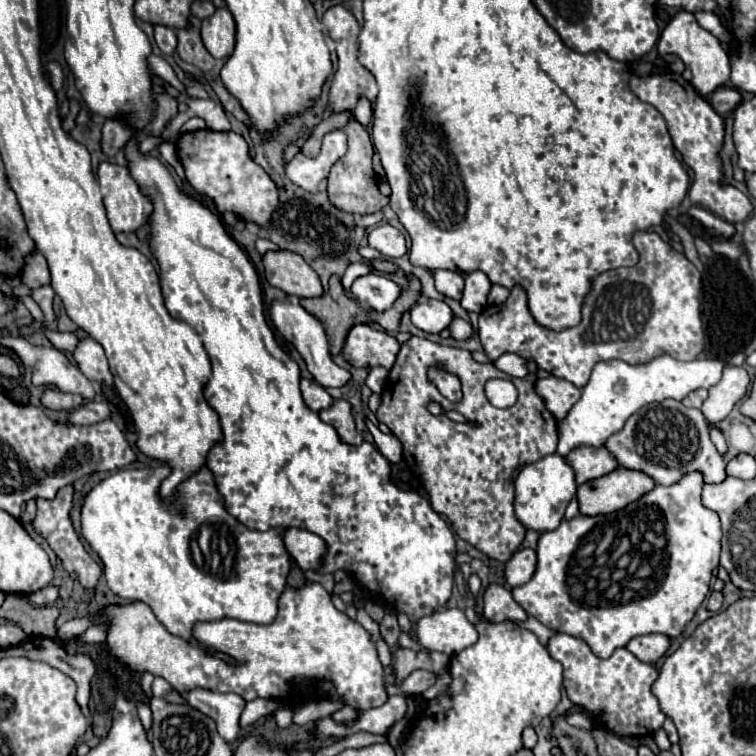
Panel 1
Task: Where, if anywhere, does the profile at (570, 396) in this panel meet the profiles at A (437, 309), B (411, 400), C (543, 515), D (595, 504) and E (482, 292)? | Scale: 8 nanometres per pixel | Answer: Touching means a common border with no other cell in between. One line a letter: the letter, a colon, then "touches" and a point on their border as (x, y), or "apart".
A: apart
B: touches (543, 401)
C: apart
D: apart
E: apart

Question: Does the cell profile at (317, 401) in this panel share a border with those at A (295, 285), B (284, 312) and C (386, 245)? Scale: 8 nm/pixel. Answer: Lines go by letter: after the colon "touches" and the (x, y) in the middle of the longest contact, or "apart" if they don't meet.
A: apart
B: touches (320, 384)
C: apart

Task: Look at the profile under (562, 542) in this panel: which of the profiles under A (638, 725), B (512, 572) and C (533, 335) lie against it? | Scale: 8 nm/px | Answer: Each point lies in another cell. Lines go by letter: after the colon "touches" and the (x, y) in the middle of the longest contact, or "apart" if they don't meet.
A: touches (589, 646)
B: touches (533, 573)
C: apart

